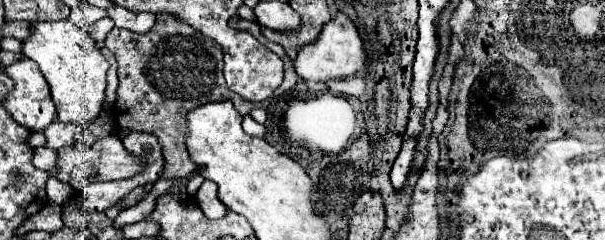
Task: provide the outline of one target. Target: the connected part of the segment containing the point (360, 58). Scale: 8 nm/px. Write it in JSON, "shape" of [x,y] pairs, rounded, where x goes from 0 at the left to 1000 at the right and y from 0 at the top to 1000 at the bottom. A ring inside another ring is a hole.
{"shape":[[[552,67],[536,100],[536,133],[529,133],[529,158],[522,175],[496,192],[496,225],[486,250],[486,292],[502,333],[539,342],[549,325],[569,325],[592,300],[595,283],[602,283],[602,258],[605,225],[588,108],[579,92],[575,67]]]}

